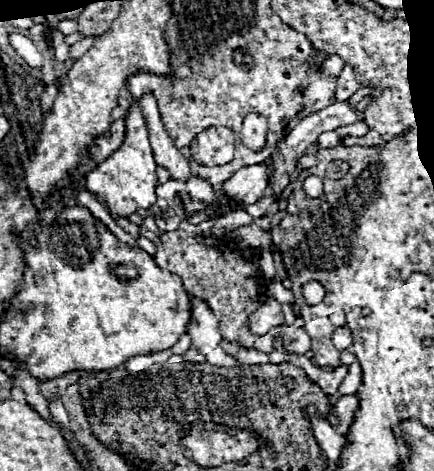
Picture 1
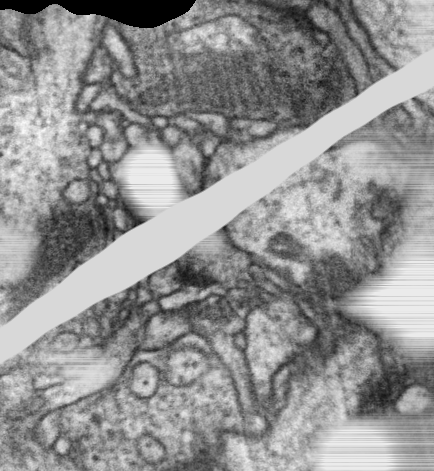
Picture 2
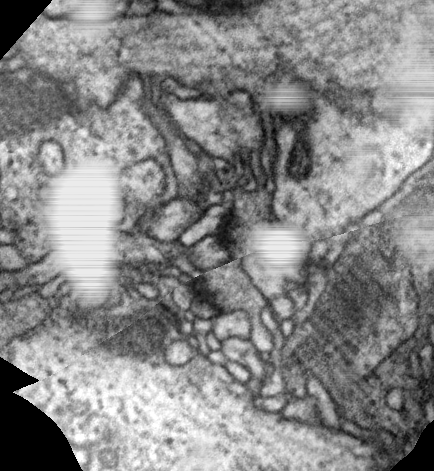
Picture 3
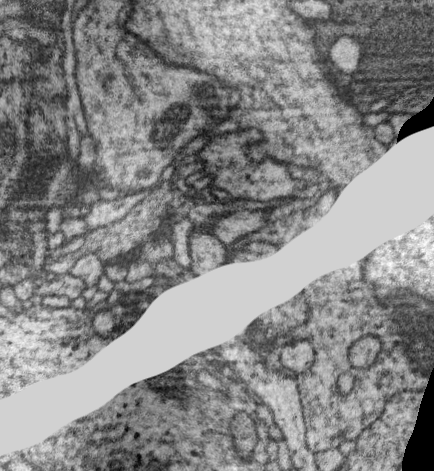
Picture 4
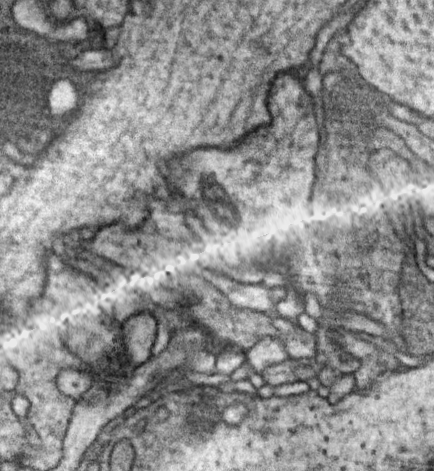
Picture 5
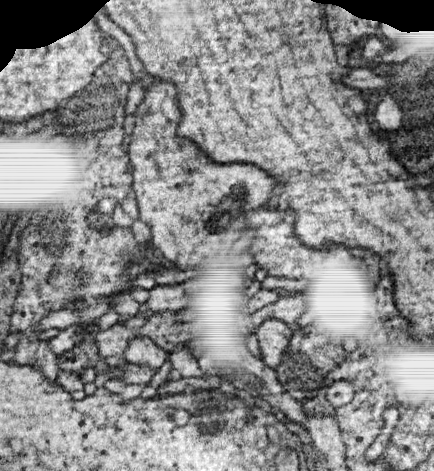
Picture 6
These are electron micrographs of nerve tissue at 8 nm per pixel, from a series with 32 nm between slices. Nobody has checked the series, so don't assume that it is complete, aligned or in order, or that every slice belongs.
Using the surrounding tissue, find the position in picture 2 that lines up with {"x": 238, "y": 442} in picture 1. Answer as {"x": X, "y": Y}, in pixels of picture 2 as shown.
{"x": 202, "y": 40}

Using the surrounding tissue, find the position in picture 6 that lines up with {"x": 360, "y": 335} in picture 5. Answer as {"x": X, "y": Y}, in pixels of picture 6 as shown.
{"x": 54, "y": 331}

